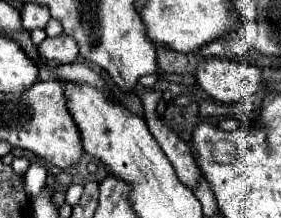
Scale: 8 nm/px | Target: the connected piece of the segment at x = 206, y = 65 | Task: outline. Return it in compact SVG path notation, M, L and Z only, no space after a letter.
M205 59L195 69L197 85L203 85L203 91L213 99L223 103L235 103L249 95L253 95L261 87L261 71L255 65L247 65L241 61L227 61L227 59Z

